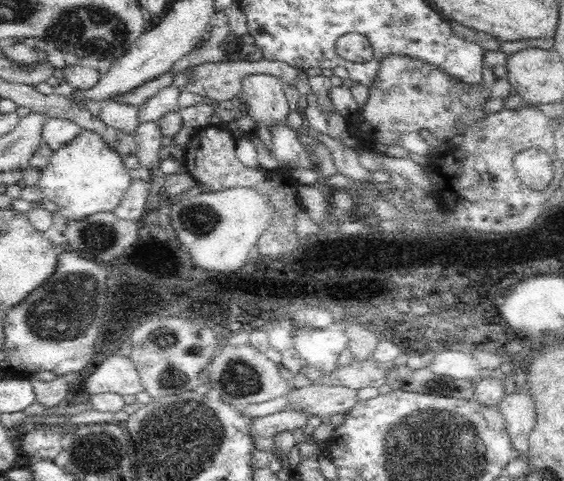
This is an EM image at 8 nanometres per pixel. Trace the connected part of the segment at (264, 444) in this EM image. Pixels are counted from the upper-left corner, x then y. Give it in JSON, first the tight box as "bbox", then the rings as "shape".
{"bbox":[251,411,309,453],"shape":[[[281,411],[273,415],[256,418],[251,426],[251,437],[258,450],[277,453],[274,437],[283,431],[299,430],[307,425],[309,413],[306,411]]]}

